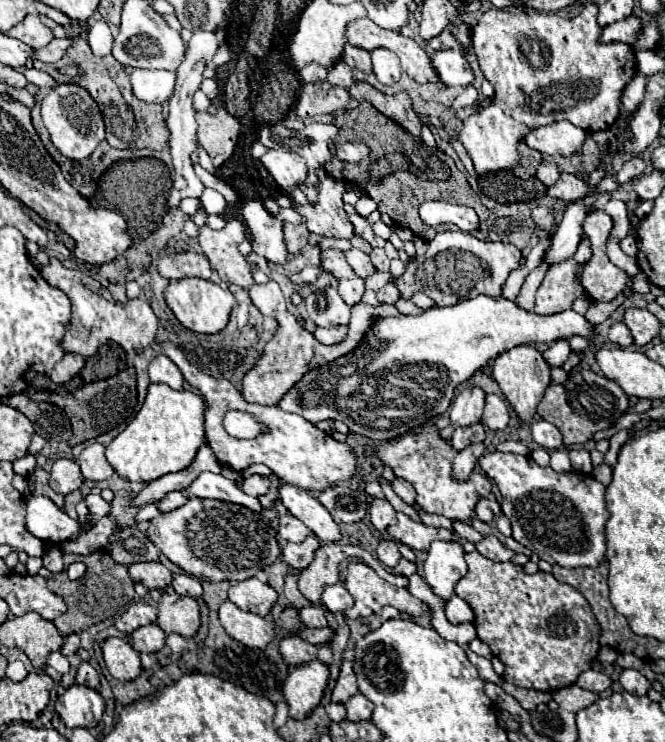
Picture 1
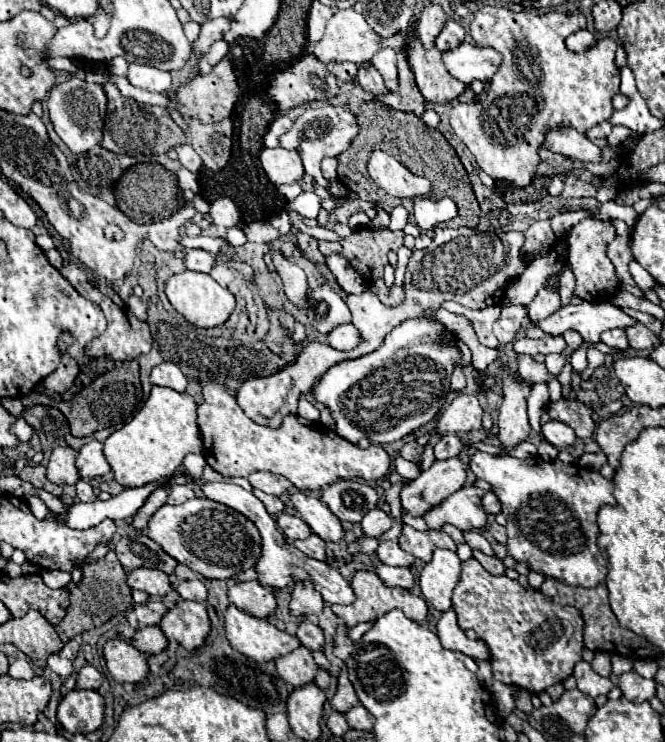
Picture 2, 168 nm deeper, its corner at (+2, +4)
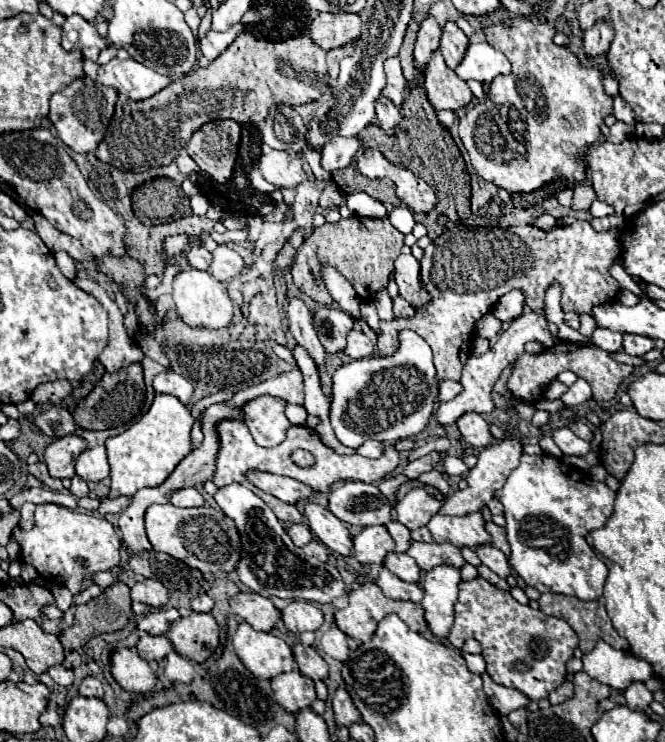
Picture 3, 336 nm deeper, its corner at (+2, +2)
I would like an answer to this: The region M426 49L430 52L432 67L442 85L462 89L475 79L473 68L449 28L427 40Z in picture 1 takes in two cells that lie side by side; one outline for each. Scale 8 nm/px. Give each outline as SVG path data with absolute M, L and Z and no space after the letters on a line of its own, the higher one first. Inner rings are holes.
M450 29L443 30L442 33L438 34L435 38L427 40L427 51L440 51L446 49L459 48L458 42L454 38L454 35L450 33Z
M461 47L430 52L432 67L439 76L439 82L447 87L462 89L475 79L473 68L466 59Z

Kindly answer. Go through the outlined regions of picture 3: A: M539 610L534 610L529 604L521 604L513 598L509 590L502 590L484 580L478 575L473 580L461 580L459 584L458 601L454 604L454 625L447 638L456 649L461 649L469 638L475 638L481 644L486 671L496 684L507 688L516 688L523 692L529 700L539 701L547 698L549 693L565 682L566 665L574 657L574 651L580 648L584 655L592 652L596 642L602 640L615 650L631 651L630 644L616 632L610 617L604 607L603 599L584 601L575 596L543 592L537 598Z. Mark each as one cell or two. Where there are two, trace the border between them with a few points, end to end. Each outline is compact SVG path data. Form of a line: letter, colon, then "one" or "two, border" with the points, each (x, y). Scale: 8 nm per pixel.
A: two, border (539, 609), (555, 617), (561, 617), (577, 635), (579, 647)

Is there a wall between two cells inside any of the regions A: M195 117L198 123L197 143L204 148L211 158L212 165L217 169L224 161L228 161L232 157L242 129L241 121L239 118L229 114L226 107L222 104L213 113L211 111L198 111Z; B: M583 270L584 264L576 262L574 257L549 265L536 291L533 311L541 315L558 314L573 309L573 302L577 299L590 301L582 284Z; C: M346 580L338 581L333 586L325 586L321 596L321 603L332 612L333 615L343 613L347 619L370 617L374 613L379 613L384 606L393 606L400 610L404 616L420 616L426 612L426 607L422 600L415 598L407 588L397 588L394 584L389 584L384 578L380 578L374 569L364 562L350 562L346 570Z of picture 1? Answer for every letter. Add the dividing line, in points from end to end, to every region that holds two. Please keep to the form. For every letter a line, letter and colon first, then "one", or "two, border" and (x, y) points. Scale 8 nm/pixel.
A: one
B: one
C: two, border (343, 582), (344, 587), (353, 599), (353, 603), (343, 613)

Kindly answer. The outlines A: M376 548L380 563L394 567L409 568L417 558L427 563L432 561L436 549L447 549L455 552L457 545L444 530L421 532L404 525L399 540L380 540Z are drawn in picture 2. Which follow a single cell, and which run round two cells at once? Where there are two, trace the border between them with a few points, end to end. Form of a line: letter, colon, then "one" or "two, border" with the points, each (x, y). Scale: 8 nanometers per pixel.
A: two, border (397, 541), (405, 551), (411, 553), (416, 558)

